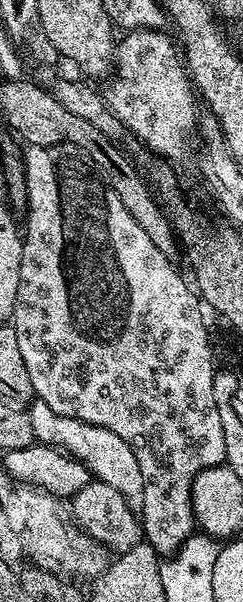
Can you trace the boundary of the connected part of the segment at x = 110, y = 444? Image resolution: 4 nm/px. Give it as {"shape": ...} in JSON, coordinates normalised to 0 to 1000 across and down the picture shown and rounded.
{"shape":[[[144,663],[123,668],[119,684],[136,703],[136,723],[165,739],[218,739],[309,759],[374,784],[387,797],[449,802],[531,836],[531,842],[572,849],[588,842],[597,822],[597,796],[580,796],[580,769],[564,769],[564,756],[547,756],[547,743],[498,729],[498,723],[465,723],[432,709],[399,709],[383,703],[350,703],[333,696],[284,696],[284,689],[235,689],[202,669]]]}

